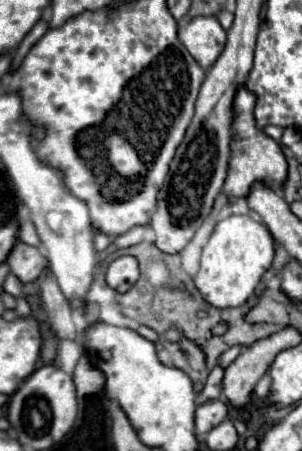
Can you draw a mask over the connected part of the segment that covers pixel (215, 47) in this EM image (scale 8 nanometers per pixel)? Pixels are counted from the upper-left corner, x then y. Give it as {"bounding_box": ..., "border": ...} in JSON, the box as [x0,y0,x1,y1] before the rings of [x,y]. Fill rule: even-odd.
{"bounding_box":[179,17,227,69],"border":[[[215,17],[191,19],[187,25],[179,27],[179,37],[203,69],[209,69],[217,61],[227,41],[227,33]]]}

